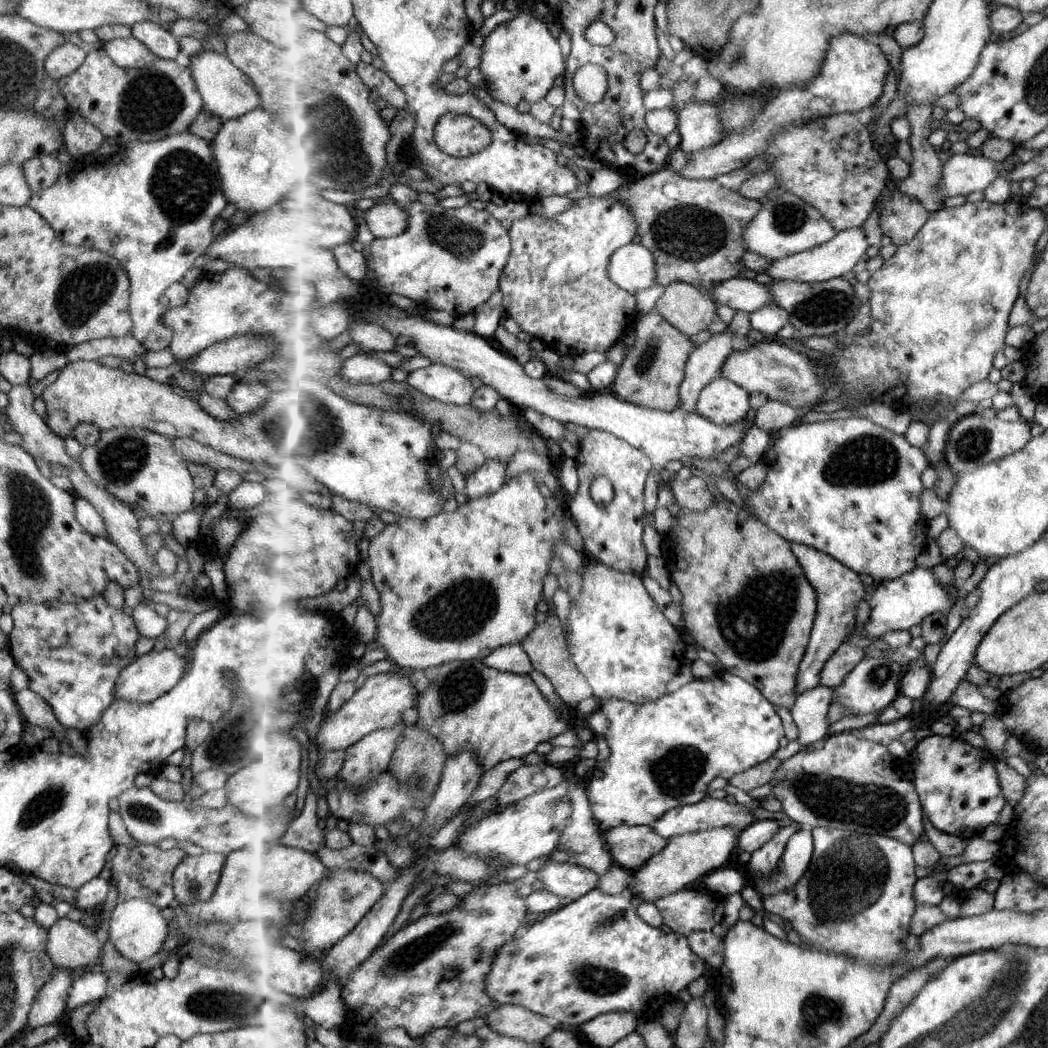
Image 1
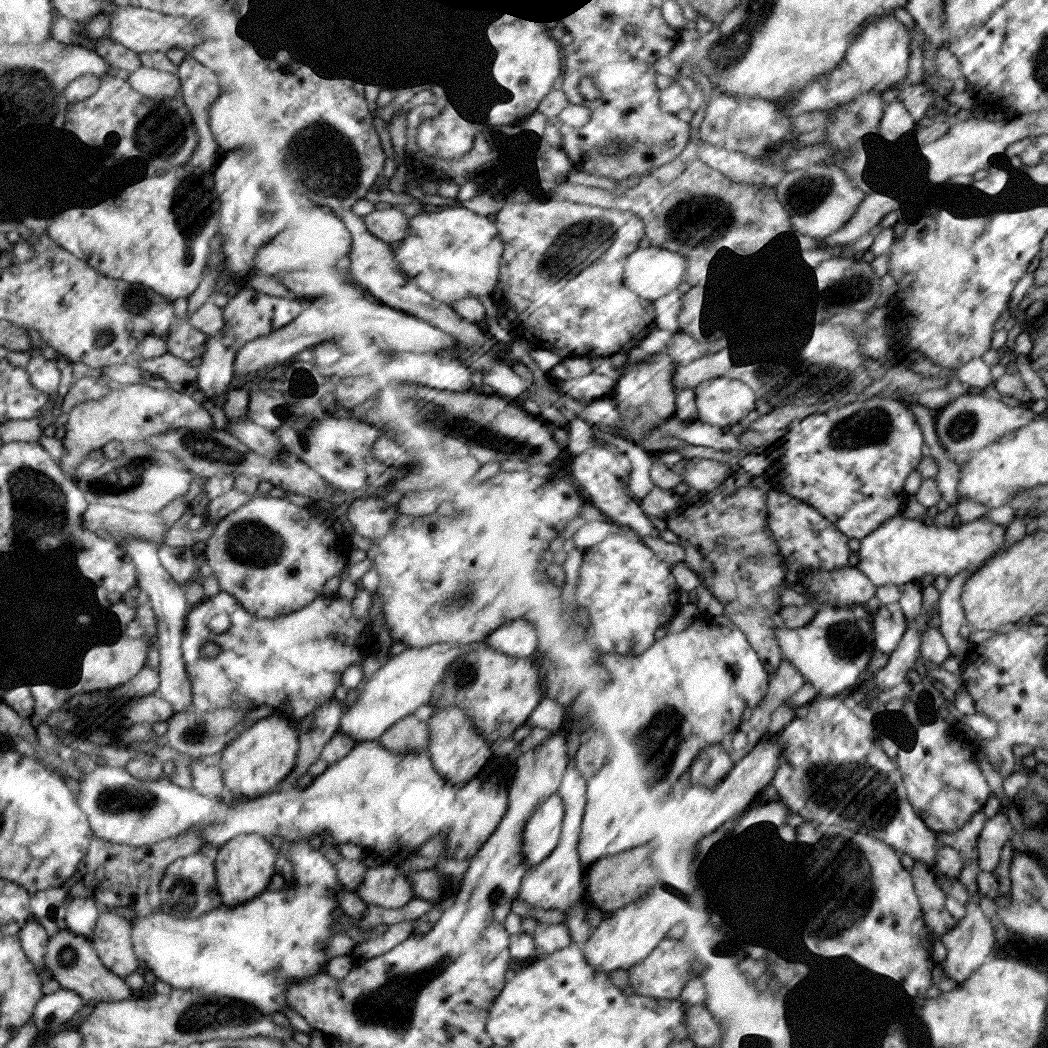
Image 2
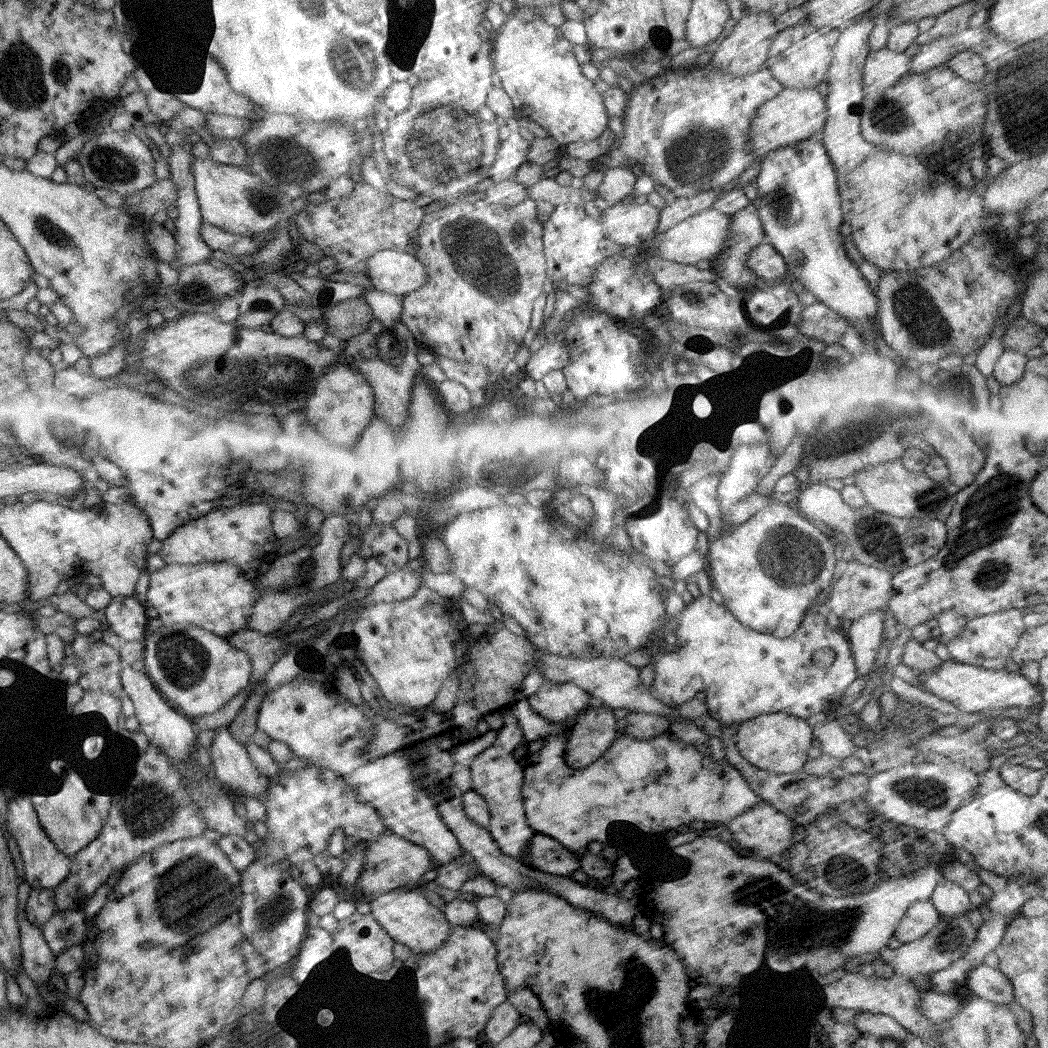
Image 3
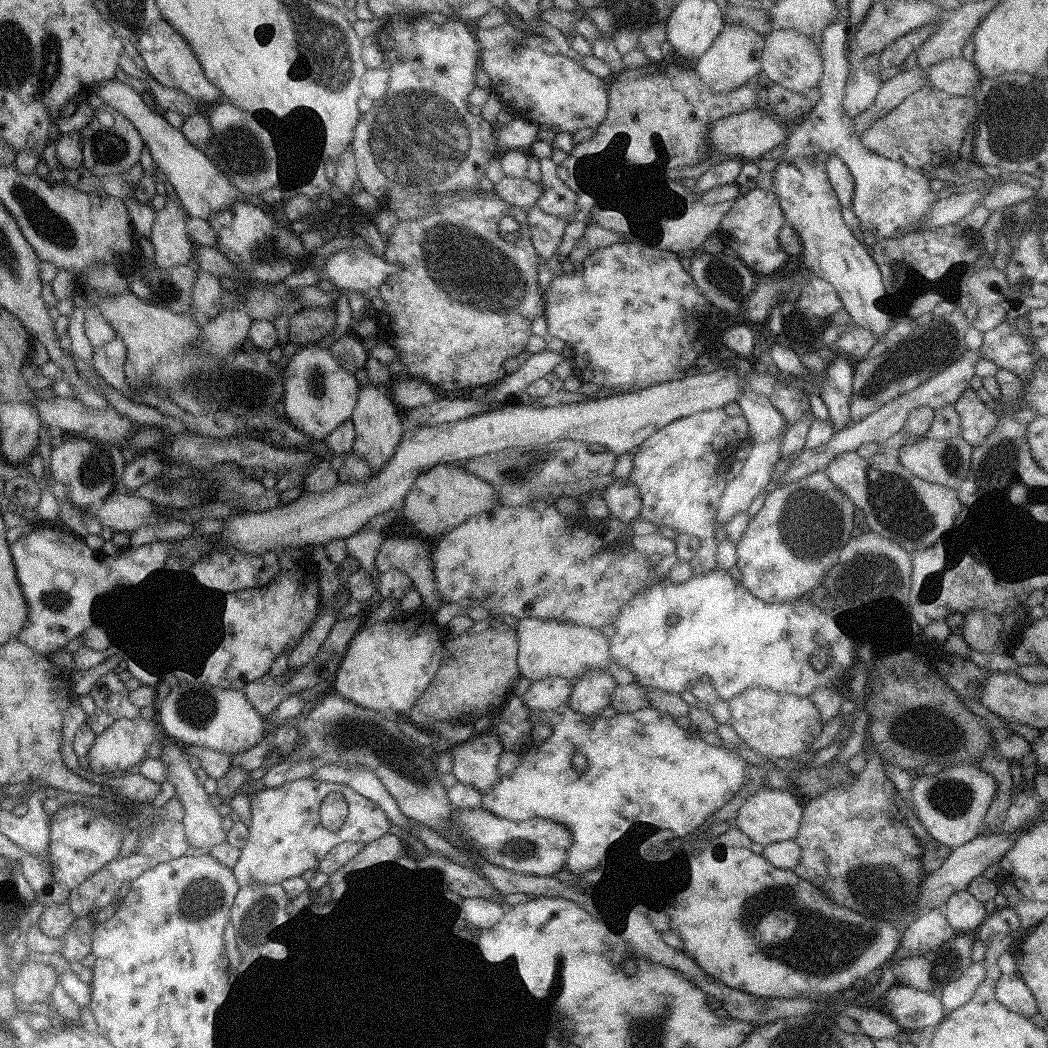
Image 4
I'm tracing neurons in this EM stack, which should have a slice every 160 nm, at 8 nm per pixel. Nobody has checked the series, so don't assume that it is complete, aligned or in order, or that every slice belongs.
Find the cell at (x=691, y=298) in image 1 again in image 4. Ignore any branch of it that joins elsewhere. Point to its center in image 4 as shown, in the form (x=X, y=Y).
(x=308, y=327)

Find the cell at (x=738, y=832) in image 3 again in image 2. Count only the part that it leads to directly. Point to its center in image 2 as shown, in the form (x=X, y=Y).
(x=246, y=868)

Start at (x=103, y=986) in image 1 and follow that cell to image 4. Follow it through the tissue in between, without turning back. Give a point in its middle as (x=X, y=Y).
(x=1010, y=992)

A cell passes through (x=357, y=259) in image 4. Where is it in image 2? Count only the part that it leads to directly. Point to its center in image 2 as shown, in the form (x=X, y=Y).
(x=653, y=273)

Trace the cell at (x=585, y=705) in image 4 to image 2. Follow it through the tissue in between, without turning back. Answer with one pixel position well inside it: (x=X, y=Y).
(x=457, y=747)

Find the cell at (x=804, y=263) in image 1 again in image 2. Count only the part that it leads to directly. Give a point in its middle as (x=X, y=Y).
(x=968, y=145)

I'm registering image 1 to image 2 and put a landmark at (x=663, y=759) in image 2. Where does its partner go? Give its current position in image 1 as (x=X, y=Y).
(x=689, y=786)

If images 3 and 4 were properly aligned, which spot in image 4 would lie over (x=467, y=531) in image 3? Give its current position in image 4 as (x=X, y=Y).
(x=475, y=533)

